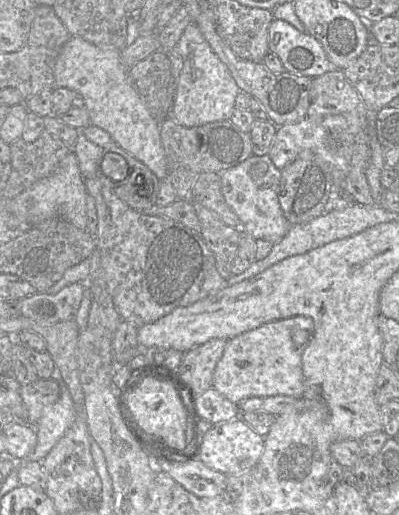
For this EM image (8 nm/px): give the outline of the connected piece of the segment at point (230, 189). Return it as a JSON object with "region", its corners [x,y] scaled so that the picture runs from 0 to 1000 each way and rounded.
{"region":[[[632,301],[554,334],[554,371],[566,394],[596,419],[612,447],[642,466],[657,464],[692,474],[732,441],[712,421],[699,394],[704,334],[672,301]]]}

